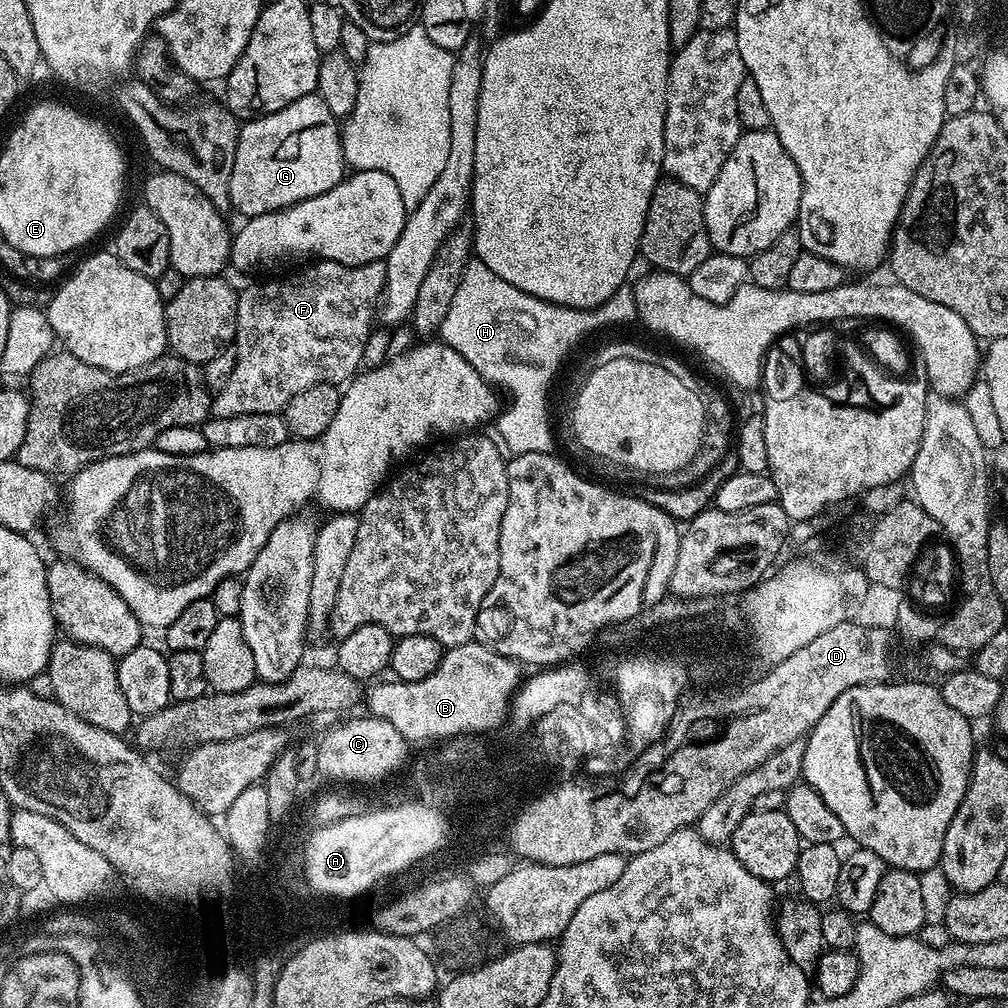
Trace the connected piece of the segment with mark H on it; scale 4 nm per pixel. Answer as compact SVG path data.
M472 258L462 274L462 282L458 282L454 302L450 302L446 318L442 318L438 336L443 343L458 350L489 385L508 395L508 405L505 408L503 405L494 423L500 431L503 447L521 456L553 451L552 428L548 425L548 387L568 351L583 336L607 324L628 324L636 319L631 287L619 288L597 308L571 308L534 298L518 290L518 286L510 286L510 282L498 278L490 266Z

